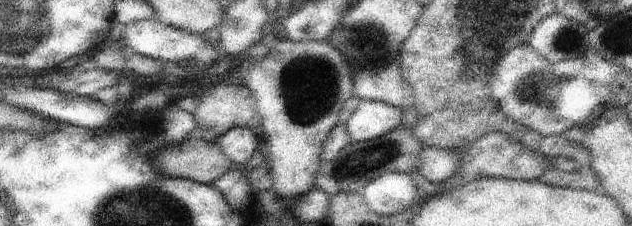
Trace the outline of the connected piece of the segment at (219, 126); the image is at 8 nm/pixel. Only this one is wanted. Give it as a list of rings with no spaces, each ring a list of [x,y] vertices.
[[[244,84],[218,85],[208,94],[201,96],[201,103],[196,112],[193,113],[196,124],[202,126],[209,137],[219,138],[231,128],[242,127],[257,129],[262,127],[262,118],[258,114],[257,100],[250,88]]]

